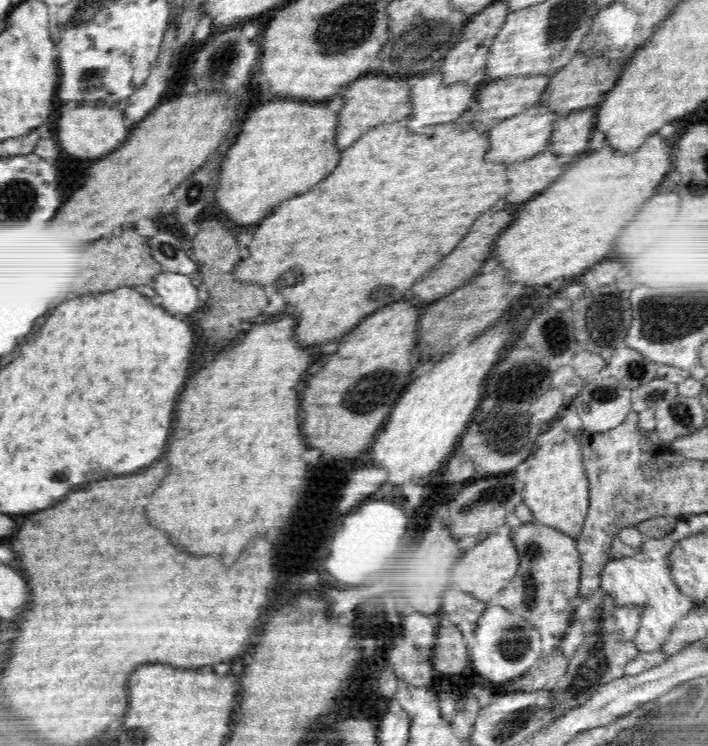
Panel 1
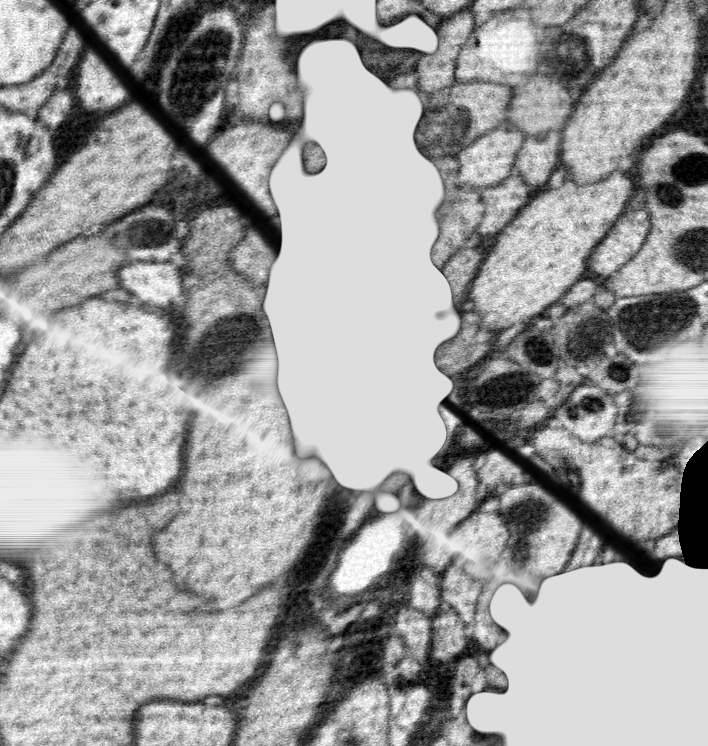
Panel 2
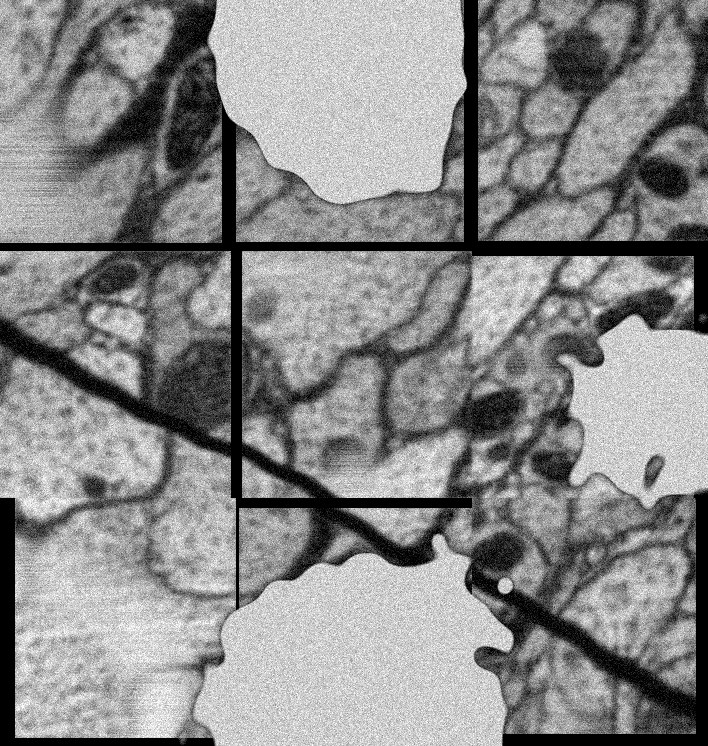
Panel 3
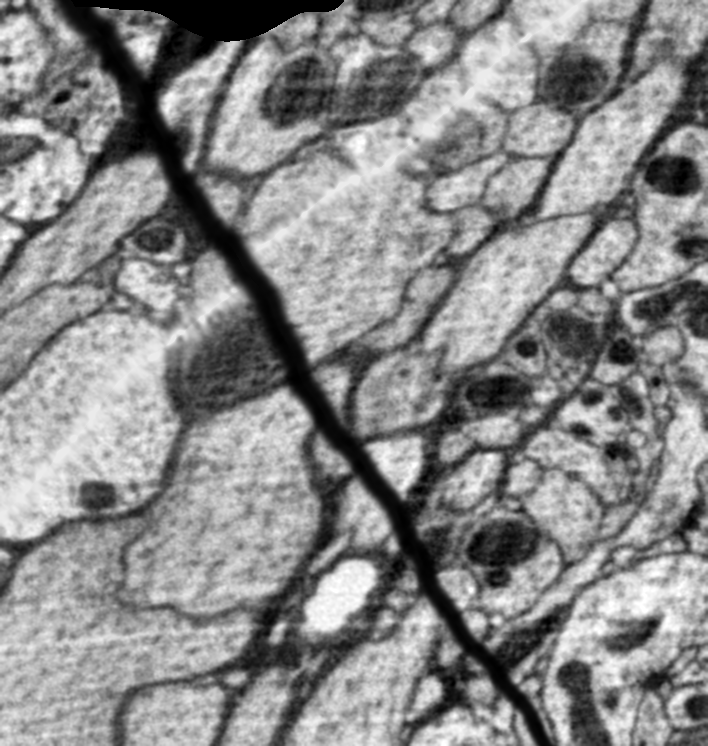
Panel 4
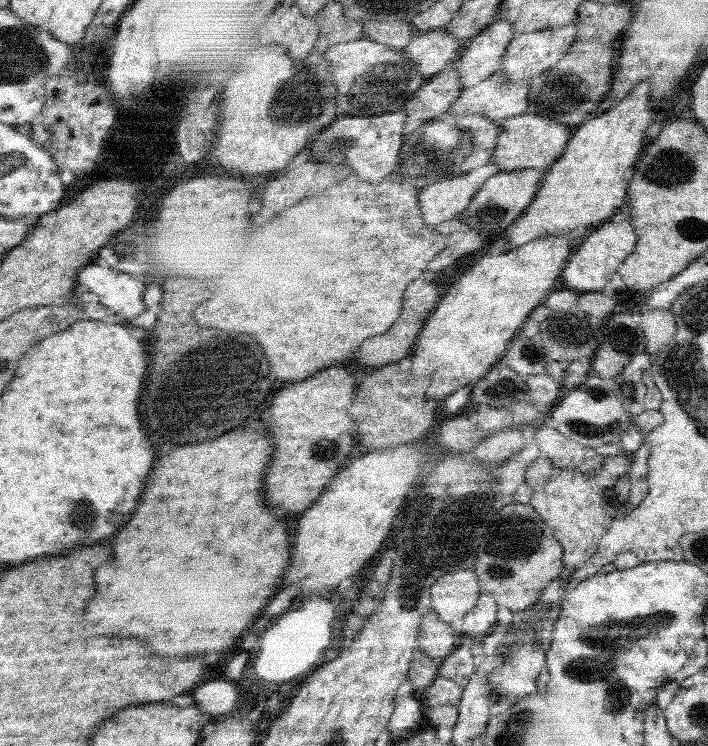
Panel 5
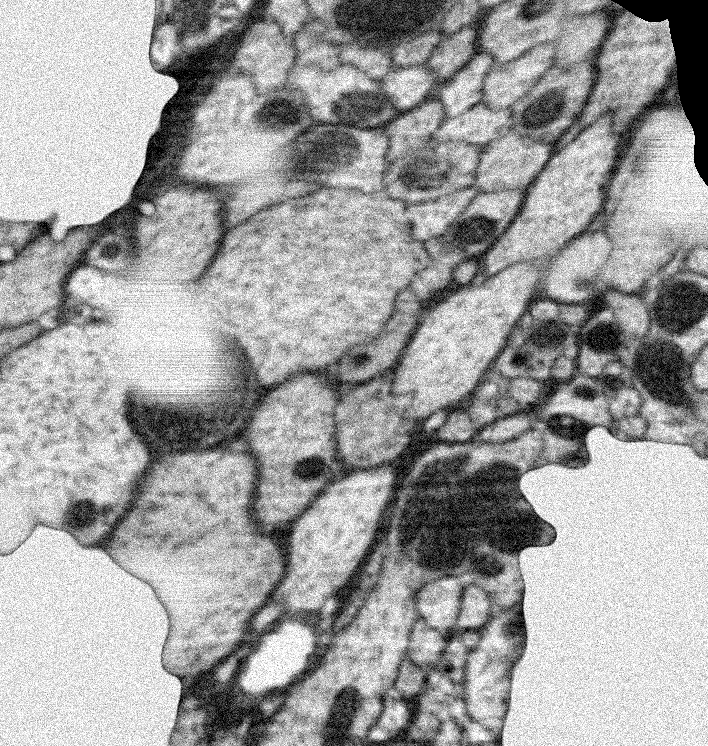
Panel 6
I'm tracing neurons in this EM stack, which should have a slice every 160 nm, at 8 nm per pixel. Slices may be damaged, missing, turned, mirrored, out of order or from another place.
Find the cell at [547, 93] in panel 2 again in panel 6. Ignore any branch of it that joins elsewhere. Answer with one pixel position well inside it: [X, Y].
[512, 162]

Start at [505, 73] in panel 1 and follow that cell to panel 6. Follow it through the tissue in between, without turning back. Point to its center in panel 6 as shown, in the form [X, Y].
[479, 126]

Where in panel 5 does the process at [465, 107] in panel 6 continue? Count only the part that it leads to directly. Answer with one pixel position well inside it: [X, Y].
[481, 58]

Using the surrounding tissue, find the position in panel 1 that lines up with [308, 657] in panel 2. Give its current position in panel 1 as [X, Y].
[297, 650]

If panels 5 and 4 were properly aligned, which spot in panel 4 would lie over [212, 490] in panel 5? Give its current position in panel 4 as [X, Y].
[237, 472]

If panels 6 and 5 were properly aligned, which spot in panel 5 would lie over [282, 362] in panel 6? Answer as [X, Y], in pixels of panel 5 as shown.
[292, 369]

